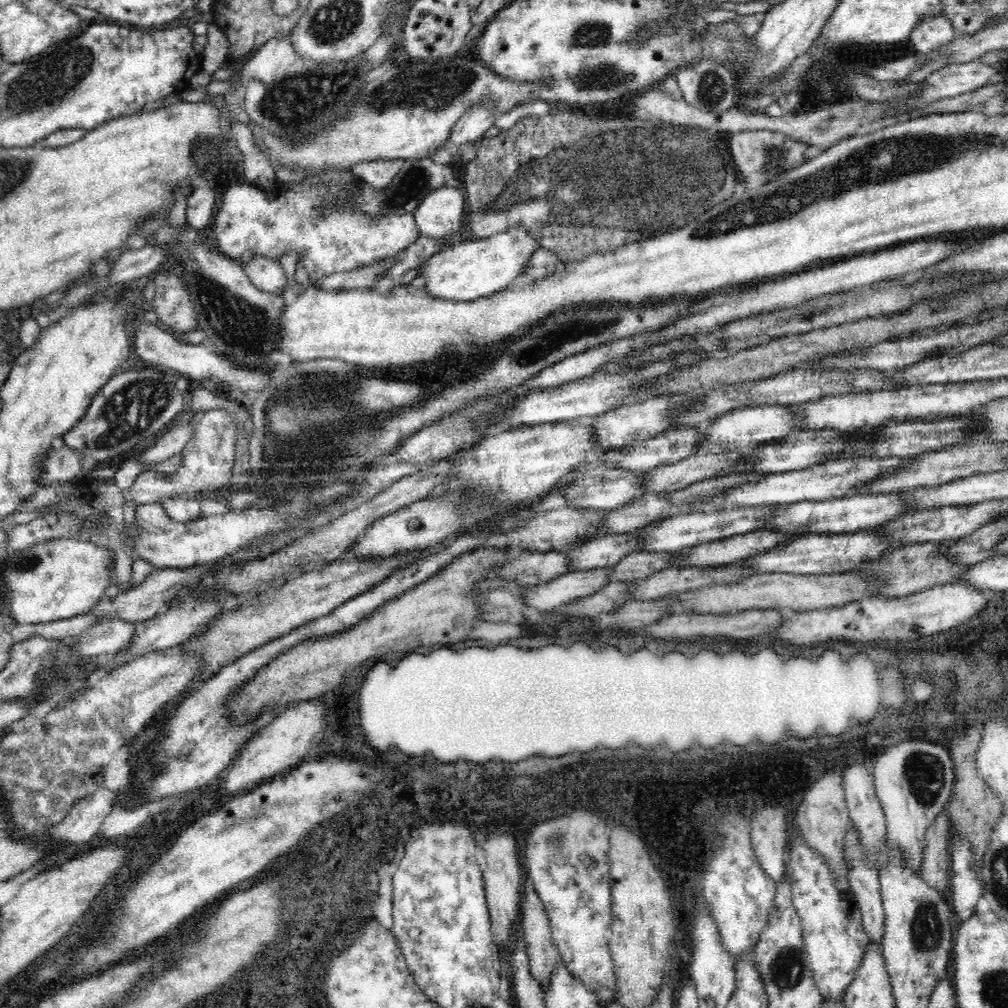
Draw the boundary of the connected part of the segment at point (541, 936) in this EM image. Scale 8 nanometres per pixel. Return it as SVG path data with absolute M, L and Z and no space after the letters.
M524 874L523 880L523 890L522 890L522 898L521 898L521 912L522 915L520 916L520 923L523 927L525 942L526 942L526 951L528 951L528 963L530 963L530 973L532 973L532 977L534 979L538 979L540 981L540 985L542 985L542 991L544 991L544 998L545 994L547 993L547 988L550 984L551 979L551 972L555 969L556 963L558 960L561 959L560 951L558 947L554 944L553 936L551 935L551 926L550 926L550 919L546 914L546 909L544 905L540 902L540 897L538 897L538 893L534 888L534 883L532 883L532 879Z

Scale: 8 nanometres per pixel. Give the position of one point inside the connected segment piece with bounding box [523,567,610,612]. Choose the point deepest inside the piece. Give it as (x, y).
(545, 597)

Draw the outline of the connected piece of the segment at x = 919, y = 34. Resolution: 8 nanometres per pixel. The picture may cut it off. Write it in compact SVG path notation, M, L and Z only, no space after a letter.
M930 15L924 17L909 34L915 51L926 54L935 48L948 44L956 38L960 32L953 27L953 24L944 15Z

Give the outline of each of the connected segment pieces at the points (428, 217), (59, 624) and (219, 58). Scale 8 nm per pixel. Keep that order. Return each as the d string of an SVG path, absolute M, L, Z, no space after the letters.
M459 185L444 186L429 192L421 201L420 206L414 210L414 217L419 231L424 236L438 239L438 241L451 241L460 236L459 228L464 224L466 212L465 193Z
M85 613L84 615L68 618L68 620L54 620L54 622L48 622L42 624L34 623L33 636L43 636L44 638L54 638L54 639L65 639L66 637L73 637L76 636L77 634L80 634L80 632L82 632L83 630L90 628L90 626L94 626L96 622L102 622L102 620L106 620L106 619L100 619L100 617L96 617L96 615Z
M212 22L207 26L207 44L201 52L201 69L211 76L215 71L225 68L229 55L228 39L224 31Z

